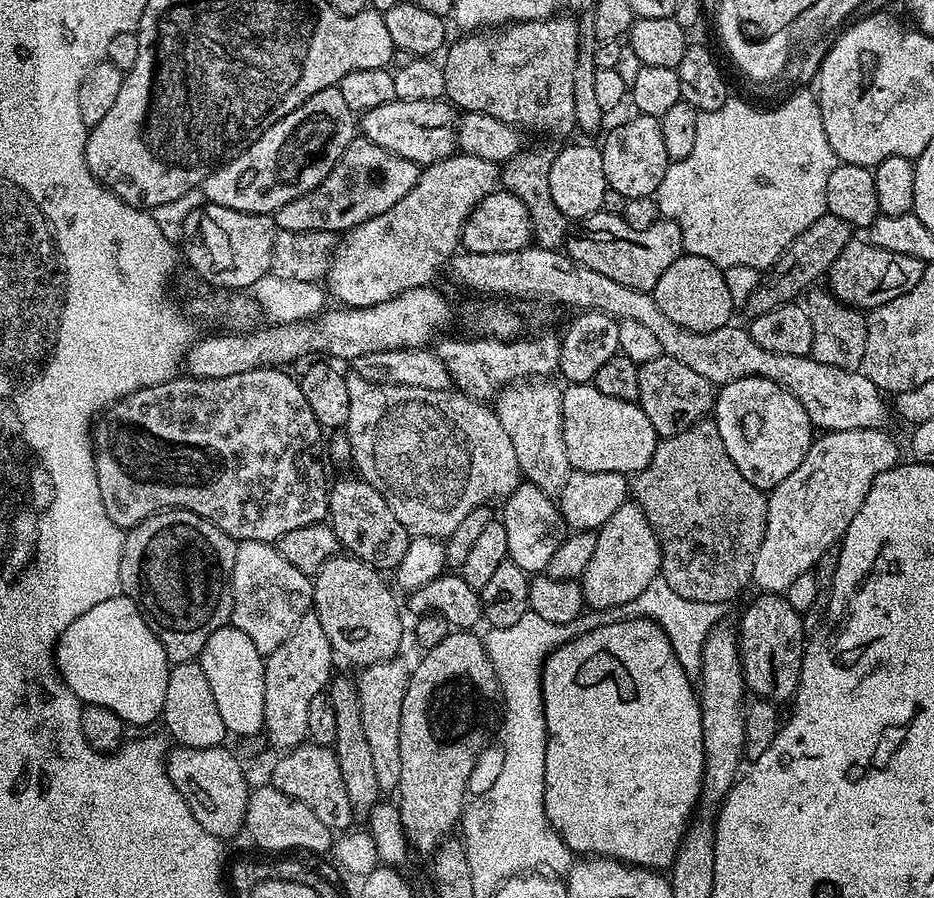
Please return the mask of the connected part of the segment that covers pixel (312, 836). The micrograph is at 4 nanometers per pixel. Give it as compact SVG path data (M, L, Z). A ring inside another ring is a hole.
M265 786L265 788L253 787L248 794L248 809L244 815L243 831L260 848L265 848L268 854L288 854L291 848L305 848L308 852L326 853L333 847L334 833L327 828L306 806L297 800L291 800L286 794L282 794L277 788Z

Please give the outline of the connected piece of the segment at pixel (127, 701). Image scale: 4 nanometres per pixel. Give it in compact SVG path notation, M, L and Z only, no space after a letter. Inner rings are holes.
M117 594L117 596L110 598L106 602L98 602L98 606L86 610L86 614L82 614L74 622L70 622L70 626L66 626L66 630L60 636L60 641L56 643L54 663L56 665L56 671L60 673L60 679L63 680L64 685L84 704L106 706L110 710L114 710L114 714L122 717L125 725L128 726L132 726L132 724L148 724L151 720L159 721L161 719L164 711L166 682L168 681L168 673L170 671L170 661L168 655L164 652L164 647L160 645L160 639L152 633L150 626L146 626L146 622L142 618L142 614L137 610L135 602L128 599L127 596Z

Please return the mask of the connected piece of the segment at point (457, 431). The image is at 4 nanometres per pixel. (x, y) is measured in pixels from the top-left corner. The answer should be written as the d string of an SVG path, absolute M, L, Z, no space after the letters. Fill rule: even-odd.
M359 374L349 375L346 379L346 390L348 391L348 398L350 406L348 407L348 423L346 425L346 435L348 437L348 445L350 447L351 463L356 463L356 468L359 475L370 486L374 486L374 490L378 490L378 494L382 494L382 498L390 506L390 510L394 510L394 514L398 518L398 522L402 522L402 526L413 537L417 536L434 536L437 538L447 538L452 535L453 530L458 526L458 522L462 522L462 518L466 518L466 514L470 514L470 510L481 507L491 496L503 498L510 495L516 487L522 482L522 473L520 470L520 463L514 454L514 442L510 442L510 434L506 434L506 430L502 430L502 422L497 418L495 411L487 403L474 400L470 396L464 395L459 390L449 390L443 392L442 390L426 390L425 388L412 388L408 384L397 384L395 382L377 382L375 379ZM394 390L404 390L404 444L400 442L392 442L392 436L374 436L378 426L376 420L382 420L386 414L392 414L392 410L396 410L396 406L386 408L396 396L392 396Z

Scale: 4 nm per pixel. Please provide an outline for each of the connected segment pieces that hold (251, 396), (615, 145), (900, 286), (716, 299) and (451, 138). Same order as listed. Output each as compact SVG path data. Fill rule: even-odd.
M279 367L254 368L250 372L234 374L213 380L197 380L195 378L173 378L163 384L155 384L149 388L140 388L130 396L125 396L111 409L112 417L105 426L104 441L96 453L96 477L100 483L102 506L108 517L122 530L131 530L141 524L148 516L165 510L183 510L198 514L203 520L209 520L218 530L231 536L233 541L263 540L275 542L282 534L290 534L290 530L298 530L298 526L319 524L329 519L328 493L329 485L324 485L324 476L320 473L320 435L322 429L318 418L314 418L314 410L310 410L310 402L306 402L306 394L302 394L299 379L295 375L287 376L287 371Z
M633 115L633 120L620 124L602 143L602 168L609 189L624 196L625 201L643 196L655 197L668 172L669 158L660 122L654 116Z
M854 238L842 250L840 257L833 262L832 269L826 274L826 281L828 280L827 287L832 295L843 304L861 310L875 310L905 291L913 283L917 272L918 261L914 257L897 257L886 249L880 249L864 240L862 242L860 238Z
M681 254L677 260L670 262L666 274L658 278L654 299L670 322L686 326L686 330L709 332L729 327L731 320L728 319L734 315L734 309L724 274L725 269L706 258Z
M443 99L410 102L391 100L386 106L374 106L374 110L363 113L358 120L358 128L363 139L382 146L386 151L398 154L410 162L421 166L433 164L453 155L458 140L454 135L454 108Z

